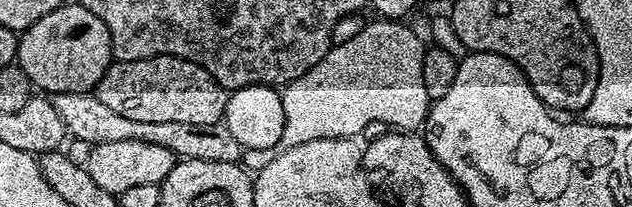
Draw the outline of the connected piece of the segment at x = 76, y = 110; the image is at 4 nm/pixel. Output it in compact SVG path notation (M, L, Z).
M93 92L56 93L50 97L52 107L56 107L60 119L64 122L67 134L71 138L83 141L86 147L100 143L118 143L120 139L140 139L144 143L156 143L168 147L175 158L208 159L224 163L238 163L244 152L242 145L236 143L232 131L224 123L216 125L193 125L192 123L140 123L136 119L127 119L117 111L111 111Z

